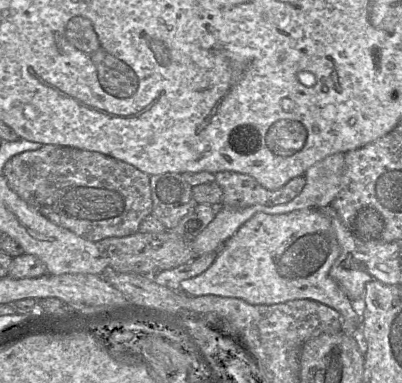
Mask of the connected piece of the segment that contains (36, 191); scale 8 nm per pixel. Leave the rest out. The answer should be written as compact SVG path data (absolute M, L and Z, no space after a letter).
M45 144L38 150L25 151L11 157L3 167L3 175L8 182L9 188L48 220L60 227L72 231L76 235L86 240L95 243L109 237L125 237L137 233L143 219L152 213L153 201L150 188L150 176L129 163L102 154L100 152L82 150L67 146Z

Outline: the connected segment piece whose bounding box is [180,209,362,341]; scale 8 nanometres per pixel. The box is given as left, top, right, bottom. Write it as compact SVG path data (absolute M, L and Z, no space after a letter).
M304 209L285 214L258 212L224 243L216 260L206 271L183 280L180 287L190 296L239 298L252 305L273 305L298 299L315 300L336 310L341 316L341 331L360 341L361 317L353 309L352 301L329 274L339 255L340 246L331 221L320 210Z

